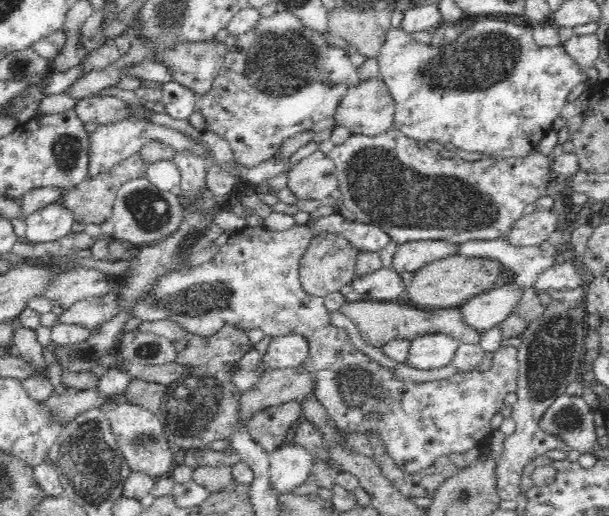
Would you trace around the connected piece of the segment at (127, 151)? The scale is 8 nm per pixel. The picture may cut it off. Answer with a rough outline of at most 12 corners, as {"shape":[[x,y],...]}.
{"shape":[[126,118],[89,132],[89,174],[109,170],[152,137],[176,151],[201,144],[181,132]]}

